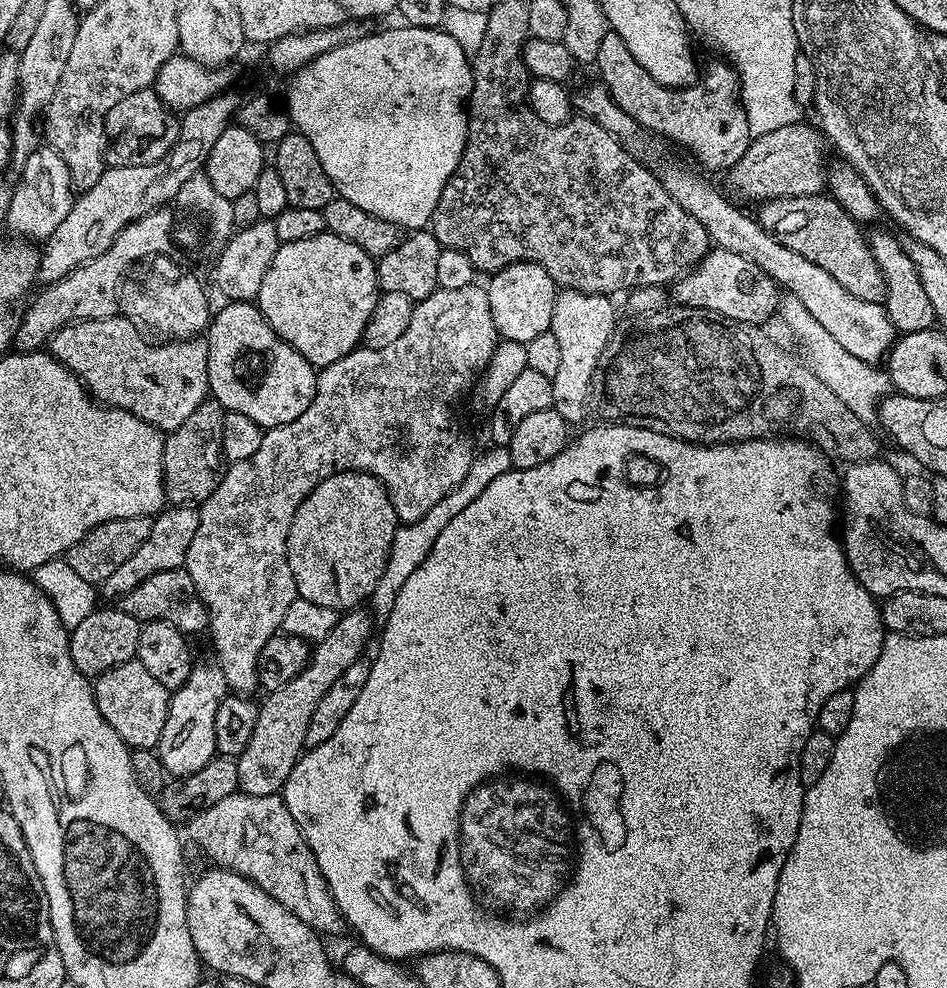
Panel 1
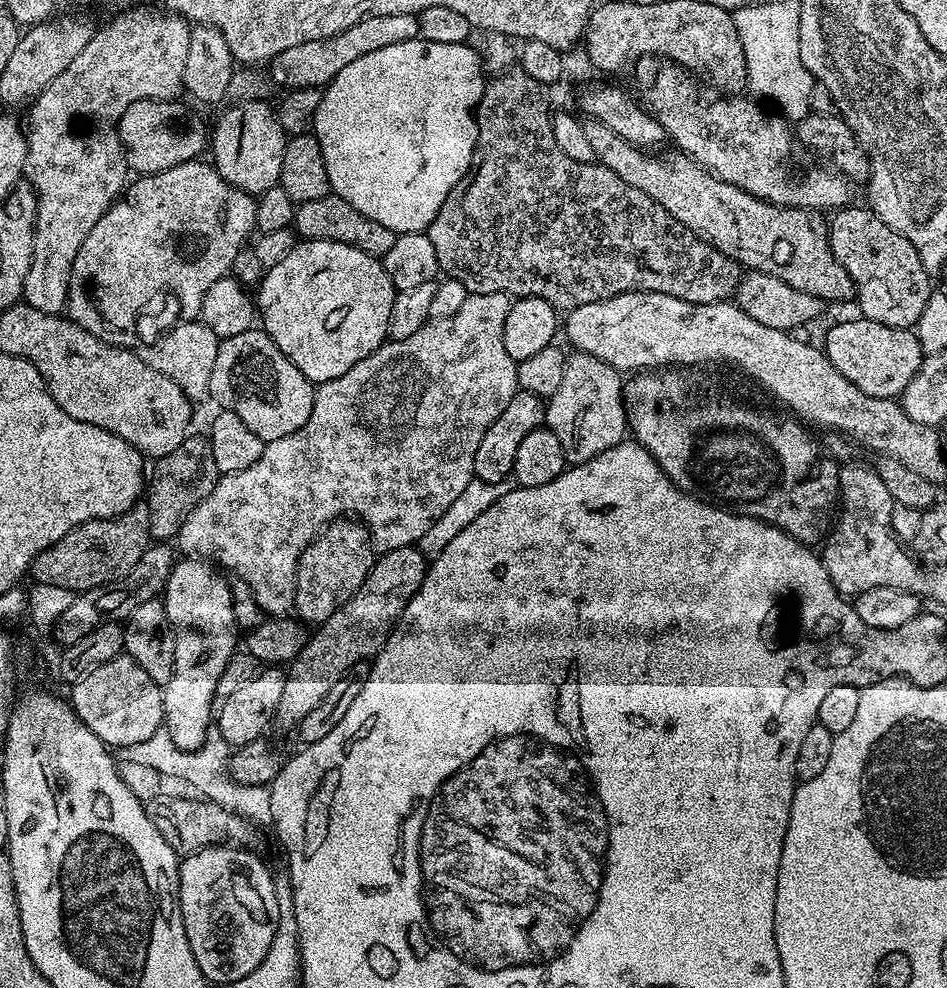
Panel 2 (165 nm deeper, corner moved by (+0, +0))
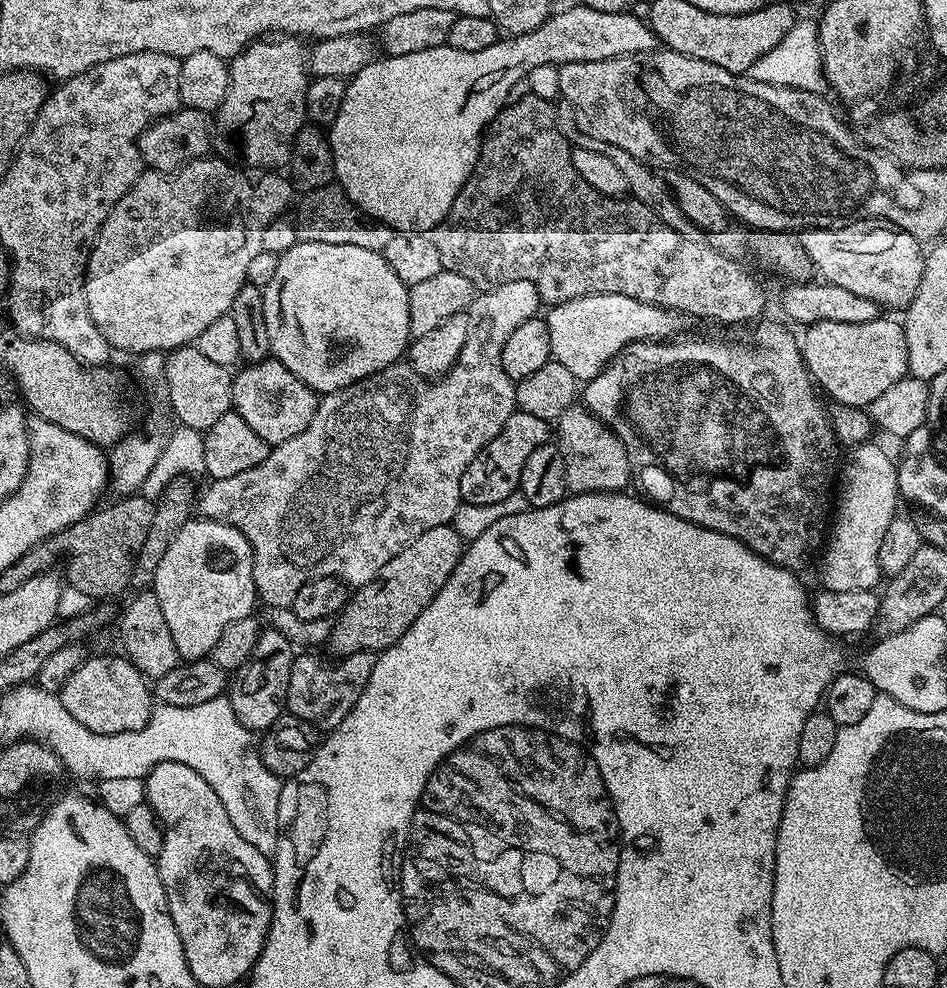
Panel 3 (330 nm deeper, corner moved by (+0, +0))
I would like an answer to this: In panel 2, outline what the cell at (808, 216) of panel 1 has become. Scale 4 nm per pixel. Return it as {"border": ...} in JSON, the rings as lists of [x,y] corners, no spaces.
{"border":[[[585,119],[583,125],[590,150],[594,150],[599,163],[614,170],[622,182],[630,182],[634,190],[650,194],[662,210],[670,210],[686,230],[714,246],[723,256],[745,269],[782,278],[786,286],[794,286],[794,290],[802,290],[802,294],[814,294],[814,298],[825,302],[833,300],[840,304],[855,297],[856,287],[850,274],[846,274],[846,266],[842,266],[830,250],[829,221],[824,212],[771,204],[719,180],[684,152],[671,150],[665,156],[656,156],[660,154],[634,147],[602,122]]]}

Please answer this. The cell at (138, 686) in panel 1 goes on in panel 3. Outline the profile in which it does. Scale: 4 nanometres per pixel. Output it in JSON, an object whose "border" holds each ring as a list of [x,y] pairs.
{"border":[[[89,655],[70,678],[66,678],[66,686],[58,693],[62,706],[70,710],[70,715],[78,718],[86,730],[94,730],[94,734],[122,734],[123,732],[137,732],[146,726],[152,716],[154,707],[154,692],[145,676],[134,667],[123,655],[92,656]]]}

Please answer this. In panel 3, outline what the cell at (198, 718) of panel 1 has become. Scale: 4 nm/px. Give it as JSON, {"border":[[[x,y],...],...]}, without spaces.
{"border":[[[203,518],[190,519],[184,523],[182,530],[178,530],[178,534],[174,534],[174,542],[170,542],[162,562],[158,562],[150,591],[158,598],[158,606],[162,606],[162,618],[166,618],[166,626],[170,626],[170,635],[174,637],[174,646],[181,661],[205,659],[214,650],[218,638],[222,638],[222,630],[226,630],[230,622],[253,615],[252,607],[257,607],[250,542],[233,524]]]}

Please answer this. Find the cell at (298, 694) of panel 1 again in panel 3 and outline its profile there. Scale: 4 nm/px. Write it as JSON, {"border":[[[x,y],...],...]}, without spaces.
{"border":[[[443,524],[434,526],[434,530],[426,530],[426,534],[414,538],[414,542],[398,550],[398,554],[394,554],[394,558],[390,558],[386,566],[382,566],[380,575],[375,580],[355,589],[349,595],[348,603],[335,617],[330,641],[330,648],[336,651],[335,655],[337,657],[349,656],[355,652],[379,654],[385,648],[394,646],[394,642],[398,642],[402,634],[410,630],[414,618],[418,618],[418,614],[422,614],[424,607],[436,597],[438,590],[442,590],[446,578],[450,578],[454,566],[458,566],[460,555],[464,553],[465,547],[466,542],[453,530],[451,524]]]}

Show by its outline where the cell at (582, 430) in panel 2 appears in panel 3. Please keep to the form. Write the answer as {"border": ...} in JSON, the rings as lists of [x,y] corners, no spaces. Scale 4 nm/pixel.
{"border":[[[583,403],[571,404],[562,415],[554,428],[555,435],[562,450],[562,458],[566,462],[566,482],[569,493],[578,492],[618,492],[629,487],[633,479],[630,458],[626,454],[624,444],[612,431],[607,428],[604,421],[599,420]]]}

